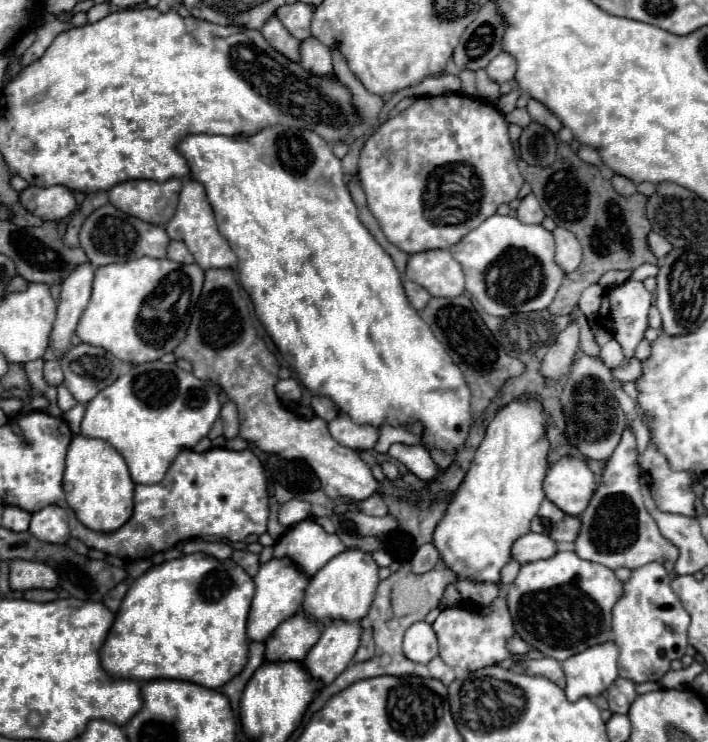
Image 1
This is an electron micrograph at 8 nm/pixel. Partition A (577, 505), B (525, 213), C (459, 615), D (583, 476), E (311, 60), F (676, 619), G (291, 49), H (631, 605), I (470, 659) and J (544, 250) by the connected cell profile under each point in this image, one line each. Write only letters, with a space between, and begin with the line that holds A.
A D
B
C I
E
F H
G
J

